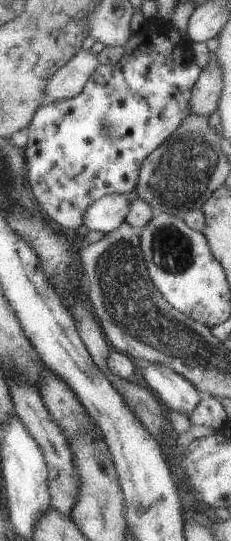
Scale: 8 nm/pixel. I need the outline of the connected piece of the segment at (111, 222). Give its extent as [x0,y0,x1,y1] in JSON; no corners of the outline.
[83,194,129,234]

